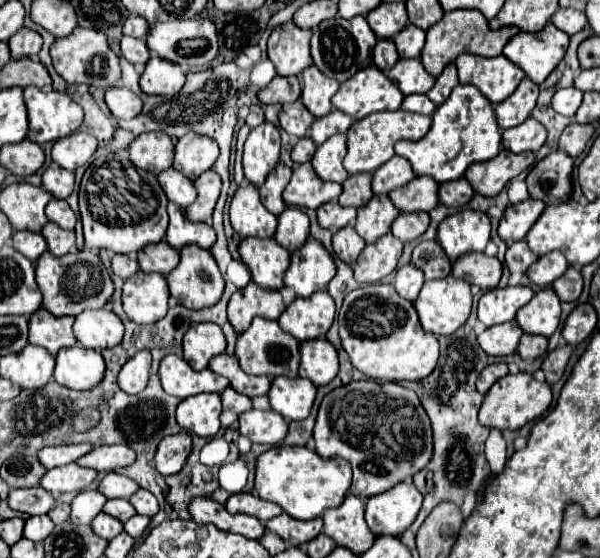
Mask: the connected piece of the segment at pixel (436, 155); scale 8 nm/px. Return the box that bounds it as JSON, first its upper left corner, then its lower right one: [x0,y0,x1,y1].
[395,84,501,182]

